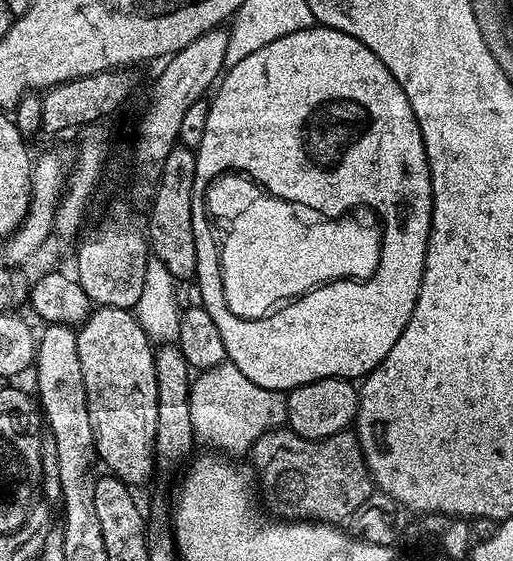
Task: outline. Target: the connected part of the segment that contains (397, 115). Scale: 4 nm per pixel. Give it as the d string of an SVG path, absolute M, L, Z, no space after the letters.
M314 27L295 31L291 35L283 35L283 39L275 39L271 43L267 43L267 47L259 47L259 51L247 55L247 59L239 59L239 63L230 65L224 70L209 101L209 114L207 115L203 141L196 147L195 152L197 154L195 177L198 180L218 173L218 170L239 167L240 169L251 169L257 173L257 176L263 178L268 187L273 188L274 191L288 195L294 199L295 204L299 204L303 208L322 212L326 218L344 217L350 211L360 210L357 209L360 205L374 209L374 211L369 211L379 218L381 237L385 240L385 256L380 260L380 270L375 273L373 279L366 282L331 281L328 285L320 285L318 289L313 289L272 312L269 321L257 321L257 325L245 325L245 321L237 321L237 317L229 317L229 312L225 307L221 309L221 317L215 322L215 327L219 327L219 336L223 339L226 358L232 365L239 367L239 371L243 371L243 375L247 375L247 379L251 379L251 383L259 383L259 387L288 391L328 377L344 377L346 379L368 377L371 370L377 369L379 363L383 363L383 359L387 359L387 351L391 351L391 347L395 347L395 343L399 343L399 335L403 335L403 331L411 319L411 311L415 311L415 303L419 299L419 287L423 283L423 271L425 270L429 232L431 231L431 215L433 214L433 188L429 174L429 160L423 147L423 135L419 131L415 111L411 111L411 103L407 99L403 87L395 79L395 75L391 75L391 71L387 71L387 67L379 59L379 55L375 55L375 51L371 51L363 43L359 43L359 39L355 39L343 31Z

